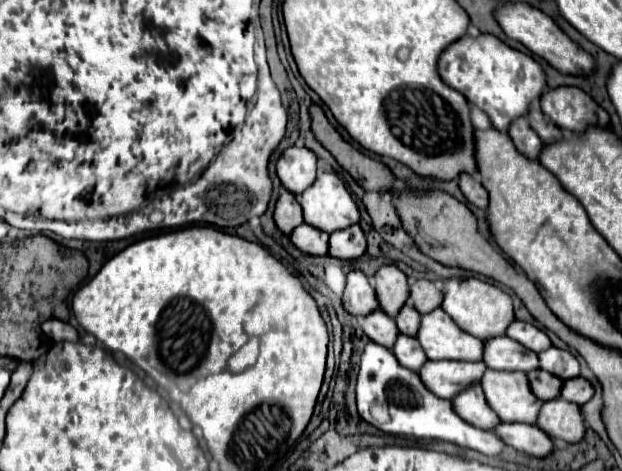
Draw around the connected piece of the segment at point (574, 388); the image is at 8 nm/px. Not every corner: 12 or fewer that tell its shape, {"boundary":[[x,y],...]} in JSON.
{"boundary":[[583,376],[563,384],[561,396],[583,406],[595,390]]}

